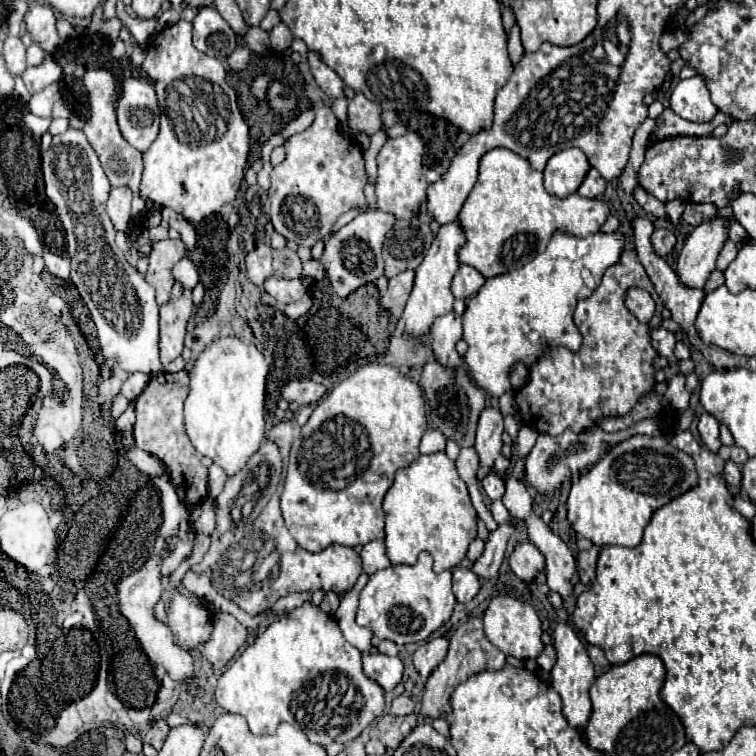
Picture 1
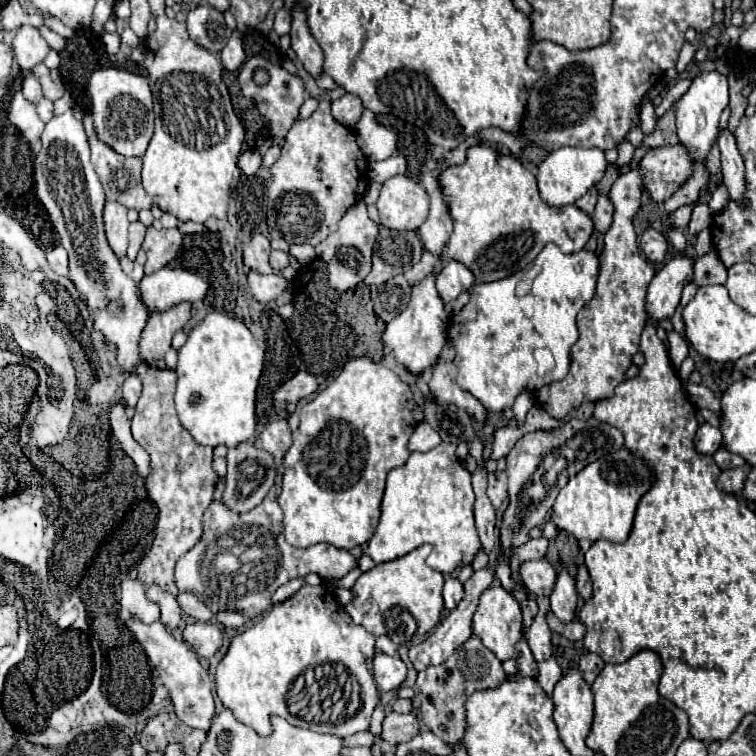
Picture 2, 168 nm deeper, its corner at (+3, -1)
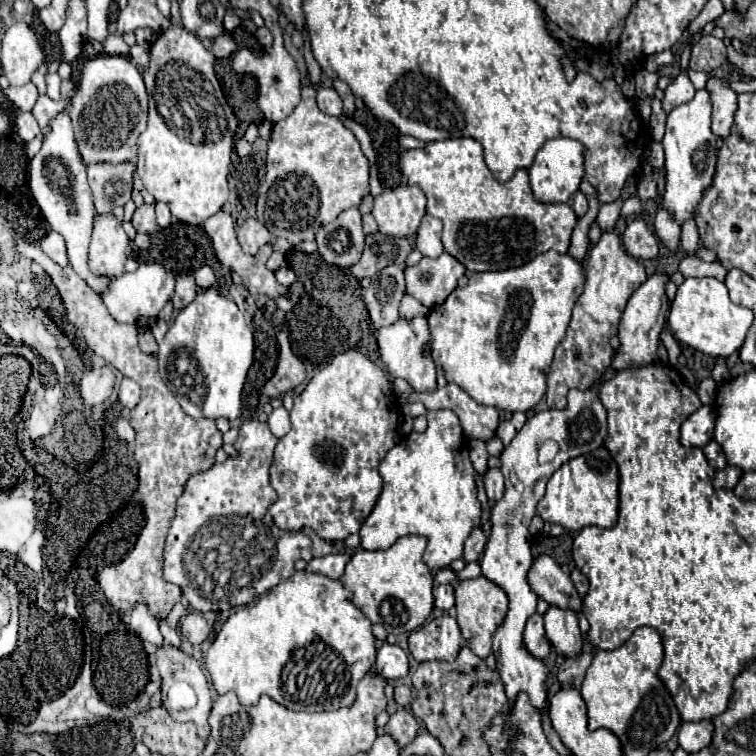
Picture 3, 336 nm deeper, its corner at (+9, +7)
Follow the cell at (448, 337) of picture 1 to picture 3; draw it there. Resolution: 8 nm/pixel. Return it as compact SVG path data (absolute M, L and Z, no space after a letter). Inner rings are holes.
M447 383L447 387L435 389L431 393L411 393L407 401L421 401L427 409L451 409L457 413L461 427L469 439L491 441L495 437L499 421L497 409L475 403L463 389L453 383Z

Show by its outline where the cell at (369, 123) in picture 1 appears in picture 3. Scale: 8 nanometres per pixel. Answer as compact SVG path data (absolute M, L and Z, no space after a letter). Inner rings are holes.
M331 87L331 89L317 89L317 105L323 113L327 115L333 115L333 117L339 117L341 115L341 109L343 109L343 103L341 103L341 97L339 93Z

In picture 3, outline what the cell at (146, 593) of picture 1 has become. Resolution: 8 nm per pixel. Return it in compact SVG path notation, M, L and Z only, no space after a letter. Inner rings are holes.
M161 647L157 651L157 669L163 677L163 707L169 711L169 715L175 719L175 721L193 721L197 725L197 731L199 731L199 737L203 741L207 741L211 729L209 729L209 713L211 713L211 693L209 693L209 683L203 675L203 669L201 665L191 657L187 655L185 651L177 649L177 647Z

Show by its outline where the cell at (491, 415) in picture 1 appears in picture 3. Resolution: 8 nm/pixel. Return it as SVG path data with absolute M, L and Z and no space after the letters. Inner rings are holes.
M481 527L473 529L473 533L469 535L469 539L465 541L465 549L463 549L463 557L461 557L461 559L463 559L465 563L477 561L477 559L483 555L485 543L487 543L487 539L485 539L485 535L483 535Z

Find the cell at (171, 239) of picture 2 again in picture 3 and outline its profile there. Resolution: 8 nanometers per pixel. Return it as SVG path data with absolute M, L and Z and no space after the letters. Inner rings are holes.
M143 203L143 205L139 205L135 209L135 213L133 213L133 227L137 231L143 231L143 233L153 233L153 231L161 229L157 225L157 221L155 221L155 209L153 209L153 205Z

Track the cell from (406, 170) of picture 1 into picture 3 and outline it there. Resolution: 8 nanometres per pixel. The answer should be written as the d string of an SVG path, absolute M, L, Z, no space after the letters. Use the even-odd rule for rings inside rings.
M399 185L383 189L383 193L373 201L373 217L383 235L409 239L421 225L425 203L425 193L419 187Z

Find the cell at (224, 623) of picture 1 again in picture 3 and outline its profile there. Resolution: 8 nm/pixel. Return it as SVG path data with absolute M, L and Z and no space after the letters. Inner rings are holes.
M195 611L189 613L185 617L185 623L181 619L181 635L189 643L199 645L199 643L203 643L209 637L209 633L211 633L211 629L209 629L209 625L207 625L207 621L205 621L205 617L201 613L195 613Z

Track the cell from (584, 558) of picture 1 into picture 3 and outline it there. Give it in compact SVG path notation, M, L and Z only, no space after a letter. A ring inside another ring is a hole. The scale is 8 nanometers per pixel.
M573 569L573 571L571 571L571 579L573 579L573 583L575 583L579 595L583 597L583 595L589 591L589 579L587 579L585 575L581 575L579 569Z

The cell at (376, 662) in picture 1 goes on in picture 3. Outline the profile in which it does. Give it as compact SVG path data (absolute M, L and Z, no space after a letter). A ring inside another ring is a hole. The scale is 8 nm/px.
M383 643L383 647L377 651L377 673L383 675L387 681L403 679L409 673L405 651L399 645Z

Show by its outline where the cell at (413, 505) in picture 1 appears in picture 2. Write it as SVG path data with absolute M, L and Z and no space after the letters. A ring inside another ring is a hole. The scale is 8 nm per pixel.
M441 443L427 453L411 453L405 465L391 469L387 475L381 521L369 541L367 555L375 563L387 563L429 543L433 545L427 557L431 569L447 575L469 565L481 547L473 521L473 501L471 473L455 457L455 445Z

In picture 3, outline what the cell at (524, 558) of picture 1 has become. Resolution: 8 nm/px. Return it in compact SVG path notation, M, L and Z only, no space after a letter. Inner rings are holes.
M549 555L535 559L529 571L529 585L541 599L555 607L575 613L583 611L583 597L577 593L569 575Z

